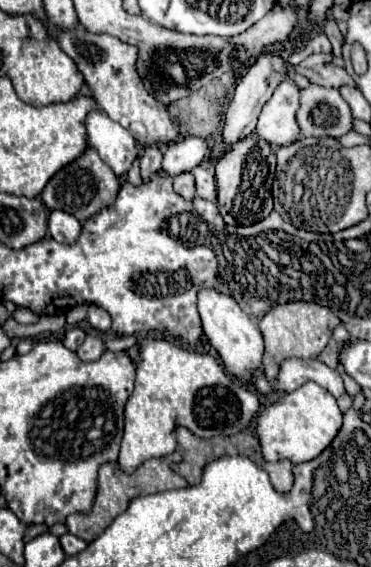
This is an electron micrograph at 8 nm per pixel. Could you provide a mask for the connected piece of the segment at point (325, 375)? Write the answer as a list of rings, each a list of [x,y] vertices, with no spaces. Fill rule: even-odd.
[[[287,358],[281,368],[279,374],[273,382],[269,382],[265,378],[263,370],[253,370],[251,372],[251,384],[257,392],[261,394],[287,394],[291,390],[297,390],[299,386],[303,386],[303,382],[317,382],[319,386],[323,386],[325,390],[329,390],[335,398],[339,398],[345,388],[343,388],[343,378],[337,370],[329,368],[327,364],[319,362],[319,360],[301,360],[301,358]]]

